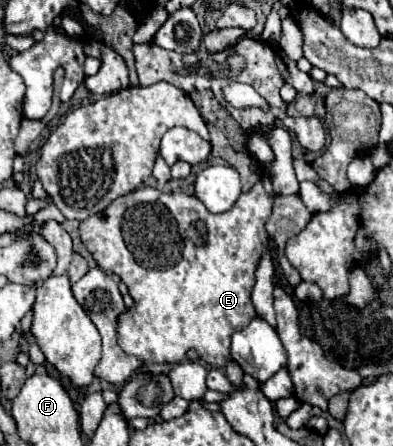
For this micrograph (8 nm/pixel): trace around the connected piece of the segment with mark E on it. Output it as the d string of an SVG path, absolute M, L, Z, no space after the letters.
M262 178L258 182L258 186L254 186L254 190L250 192L244 192L236 206L228 212L222 212L222 214L212 214L206 210L206 206L196 198L196 196L188 196L188 194L164 194L164 192L158 192L156 188L138 188L122 198L116 198L106 210L86 218L84 222L80 222L80 236L82 236L82 242L84 246L92 252L94 260L98 262L98 266L106 272L112 272L112 274L118 274L122 278L122 282L128 286L128 292L134 300L132 308L126 308L126 312L120 314L118 318L118 342L122 346L122 350L130 356L136 356L138 360L142 362L154 362L154 364L178 364L182 360L186 360L186 352L188 350L196 350L198 356L210 364L210 366L226 366L226 362L230 360L230 336L242 328L246 328L254 318L256 318L256 310L254 310L254 304L250 300L250 294L252 294L252 288L254 288L254 272L256 272L256 264L262 256L262 252L268 248L268 232L264 228L266 220L270 218L270 212L272 212L272 200L274 200L274 188L272 188L272 182L268 178Z

